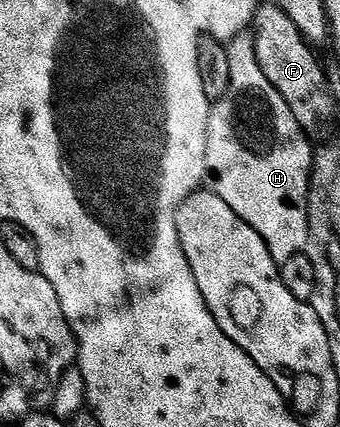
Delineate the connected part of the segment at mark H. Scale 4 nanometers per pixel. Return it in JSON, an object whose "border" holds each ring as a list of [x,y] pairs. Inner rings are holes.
{"border":[[[257,57],[243,59],[241,66],[243,72],[231,79],[234,86],[245,91],[242,97],[232,98],[235,107],[234,118],[242,118],[245,121],[257,120],[258,125],[244,125],[237,119],[227,123],[225,137],[229,137],[229,133],[236,130],[237,157],[245,157],[245,161],[213,161],[213,166],[207,170],[209,176],[207,185],[215,191],[215,195],[219,195],[219,199],[223,199],[223,203],[227,203],[227,207],[231,207],[231,211],[235,211],[235,215],[242,217],[259,234],[263,243],[267,243],[267,251],[271,251],[271,259],[275,259],[275,263],[281,266],[297,253],[305,252],[308,231],[309,174],[312,171],[315,145],[309,142],[310,134],[299,127],[295,115],[291,115],[291,107],[287,107],[283,95],[279,95],[275,87],[269,89],[271,83],[267,75],[263,75]],[[254,85],[257,85],[255,90],[249,92]],[[245,132],[249,134],[248,139],[244,138]]]}

